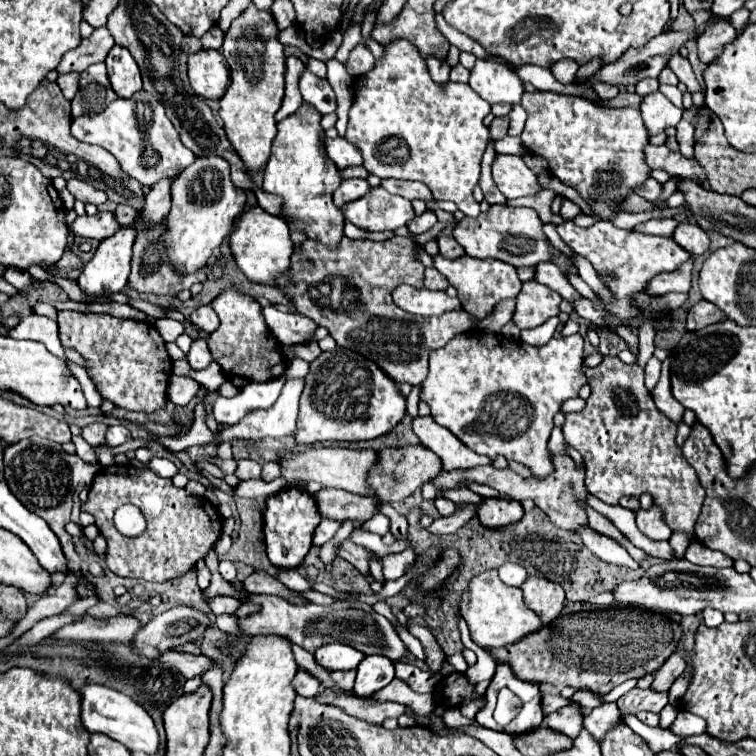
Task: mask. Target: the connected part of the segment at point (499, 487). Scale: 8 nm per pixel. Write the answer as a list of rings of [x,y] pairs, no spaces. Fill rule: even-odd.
[[[550,451],[555,470],[545,476],[545,478],[537,478],[537,476],[529,476],[523,478],[517,472],[513,472],[511,468],[503,468],[497,470],[493,466],[477,466],[471,470],[453,470],[453,472],[439,472],[433,482],[439,490],[443,488],[457,488],[457,486],[467,486],[467,482],[479,482],[479,484],[487,484],[491,488],[495,488],[501,496],[509,496],[515,500],[523,500],[523,498],[531,498],[547,516],[549,520],[563,528],[563,530],[573,530],[577,532],[581,526],[587,526],[587,512],[581,506],[581,502],[587,502],[589,490],[585,488],[585,470],[579,468],[567,454],[553,453]]]

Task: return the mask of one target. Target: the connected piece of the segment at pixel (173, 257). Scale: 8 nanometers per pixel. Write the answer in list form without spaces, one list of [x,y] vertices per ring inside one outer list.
[[[197,156],[191,166],[187,166],[175,180],[173,180],[173,202],[171,202],[171,212],[165,220],[167,224],[167,234],[165,234],[165,244],[169,250],[169,262],[177,272],[197,272],[199,266],[205,266],[207,262],[213,260],[217,248],[221,246],[223,238],[231,234],[233,230],[233,220],[243,212],[245,208],[245,192],[237,186],[233,186],[229,178],[229,162],[221,156]]]

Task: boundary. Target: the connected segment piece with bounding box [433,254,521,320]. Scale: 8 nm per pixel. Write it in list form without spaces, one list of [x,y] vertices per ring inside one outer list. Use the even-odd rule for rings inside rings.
[[[441,254],[433,256],[433,266],[449,280],[451,286],[457,288],[459,300],[469,310],[469,314],[477,314],[477,320],[485,318],[493,306],[505,298],[515,298],[521,290],[521,280],[517,278],[517,272],[513,266],[497,260],[475,260],[469,256],[459,256],[455,260],[443,258]]]

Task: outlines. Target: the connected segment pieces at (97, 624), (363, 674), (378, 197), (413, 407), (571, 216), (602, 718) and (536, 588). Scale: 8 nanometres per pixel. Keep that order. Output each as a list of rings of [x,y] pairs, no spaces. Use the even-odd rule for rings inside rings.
[[[119,616],[107,622],[85,618],[83,622],[75,622],[63,626],[53,634],[53,640],[71,640],[71,642],[123,642],[129,646],[129,638],[137,634],[141,624],[131,616]]]
[[[367,656],[357,666],[357,680],[353,692],[357,696],[373,694],[379,688],[387,686],[393,678],[395,678],[393,662],[389,662],[385,656]]]
[[[381,186],[371,188],[371,192],[365,198],[359,198],[357,202],[345,206],[343,214],[355,226],[371,232],[383,232],[407,226],[407,222],[411,222],[415,216],[409,200],[393,196]]]
[[[421,385],[414,386],[411,393],[406,397],[406,412],[413,418],[418,416],[419,394]]]
[[[565,198],[559,214],[561,214],[561,218],[563,218],[563,220],[575,220],[575,218],[581,214],[581,208],[579,208],[577,204],[573,204],[571,200],[567,200],[567,198]]]
[[[601,704],[599,708],[595,708],[587,718],[585,718],[585,728],[589,732],[593,732],[593,736],[597,736],[599,740],[609,732],[609,728],[615,726],[615,718],[617,718],[617,706],[615,704]],[[595,726],[607,726],[605,730],[595,730]]]
[[[529,576],[523,582],[521,590],[523,590],[523,600],[525,600],[527,608],[533,610],[541,618],[543,626],[549,626],[563,610],[565,592],[559,584],[553,584],[545,578]]]

